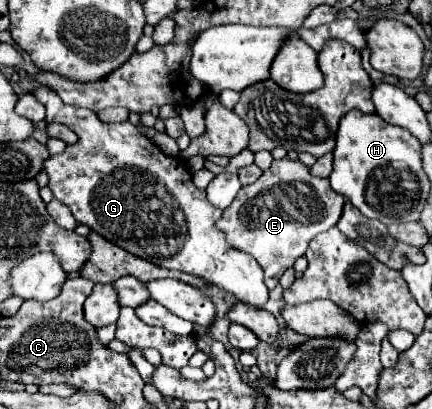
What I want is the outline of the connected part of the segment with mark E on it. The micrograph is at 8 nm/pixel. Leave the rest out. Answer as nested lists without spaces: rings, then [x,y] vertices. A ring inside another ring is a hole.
[[[281,158],[281,160],[273,160],[273,164],[263,172],[263,176],[255,184],[243,186],[239,190],[231,206],[227,206],[223,210],[223,216],[217,220],[217,228],[227,234],[231,246],[251,254],[259,262],[259,266],[265,272],[265,284],[269,290],[273,290],[279,278],[283,276],[283,272],[291,268],[299,256],[305,254],[311,238],[315,238],[321,232],[327,232],[337,224],[343,212],[343,204],[345,198],[331,190],[327,178],[313,178],[309,166],[301,164],[299,160]]]

